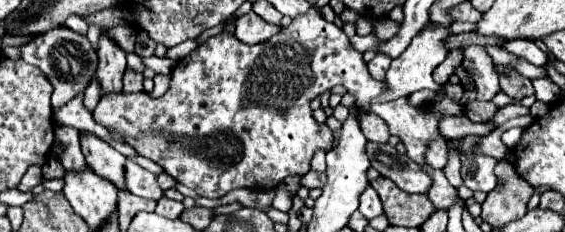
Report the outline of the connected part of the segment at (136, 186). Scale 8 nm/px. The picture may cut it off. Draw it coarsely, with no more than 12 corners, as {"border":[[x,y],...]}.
{"border":[[127,161],[127,189],[143,199],[159,201],[157,177]]}

